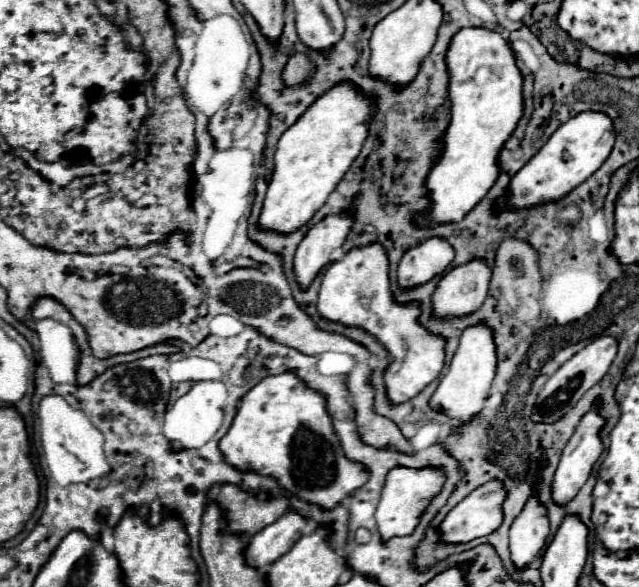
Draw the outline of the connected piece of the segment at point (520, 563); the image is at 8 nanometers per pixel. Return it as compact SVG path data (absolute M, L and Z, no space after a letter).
M531 498L511 526L511 562L517 570L525 570L545 548L549 536L547 510Z

